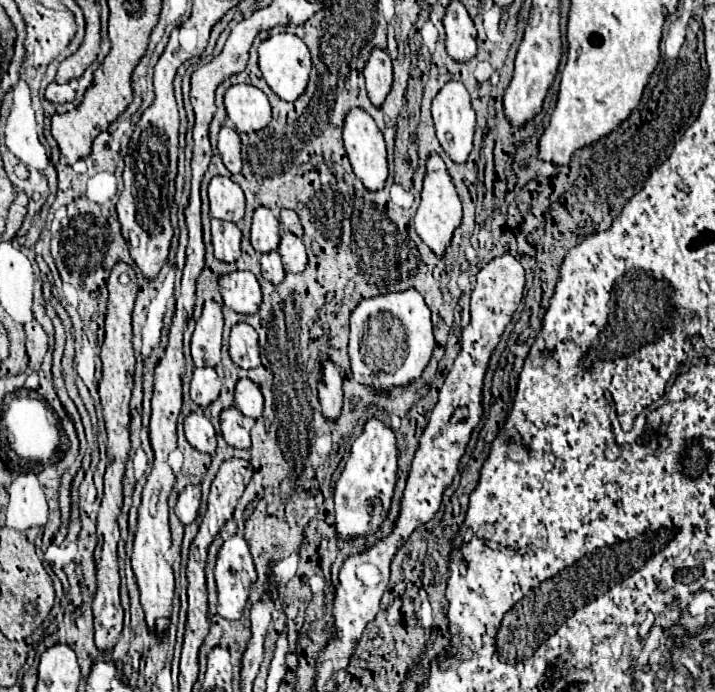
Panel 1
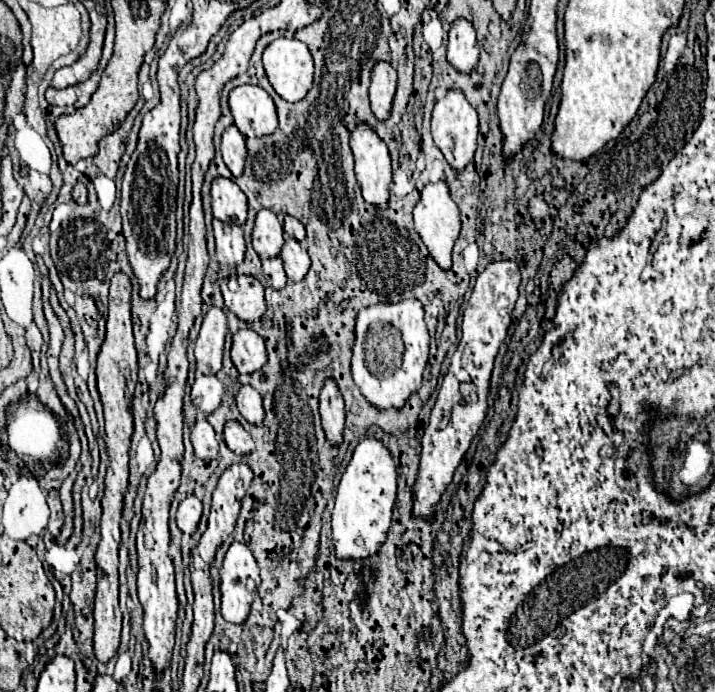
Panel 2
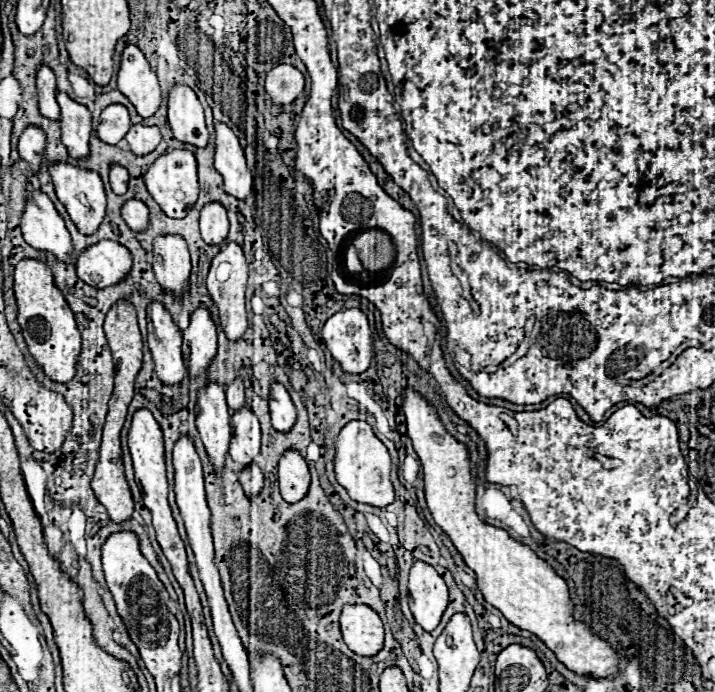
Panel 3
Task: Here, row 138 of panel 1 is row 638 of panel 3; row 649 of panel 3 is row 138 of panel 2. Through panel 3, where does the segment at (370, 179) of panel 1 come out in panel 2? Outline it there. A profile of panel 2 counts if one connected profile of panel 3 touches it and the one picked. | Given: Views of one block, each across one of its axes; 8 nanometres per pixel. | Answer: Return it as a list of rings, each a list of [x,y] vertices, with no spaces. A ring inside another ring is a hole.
[[[358,124],[350,132],[350,148],[354,154],[356,180],[362,186],[364,200],[378,208],[386,208],[392,166],[384,140],[380,140],[380,136],[376,136],[374,128],[368,128],[368,124]]]

